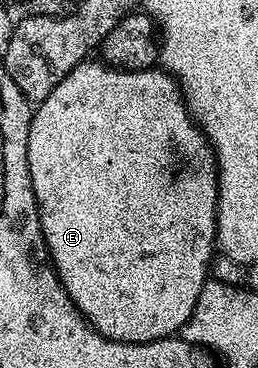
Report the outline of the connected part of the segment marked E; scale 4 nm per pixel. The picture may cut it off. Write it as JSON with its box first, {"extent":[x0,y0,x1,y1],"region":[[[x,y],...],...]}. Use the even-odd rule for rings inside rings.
{"extent":[29,64,217,340],"region":[[[84,64],[73,68],[69,76],[49,96],[44,102],[38,103],[37,112],[31,115],[31,141],[29,143],[29,161],[31,163],[31,183],[35,198],[39,202],[39,219],[41,220],[41,232],[47,240],[47,253],[55,263],[55,275],[63,282],[65,292],[73,300],[73,304],[79,307],[79,311],[84,314],[87,321],[92,323],[96,330],[100,331],[107,338],[116,340],[150,340],[152,338],[169,338],[179,332],[187,320],[190,319],[192,307],[197,304],[200,285],[209,278],[209,259],[216,253],[217,239],[215,236],[215,216],[217,213],[217,163],[214,153],[209,152],[209,143],[201,136],[199,125],[193,121],[190,113],[185,112],[183,91],[178,89],[174,81],[169,80],[168,75],[163,72],[120,72],[113,66],[98,64],[91,66]]]}

